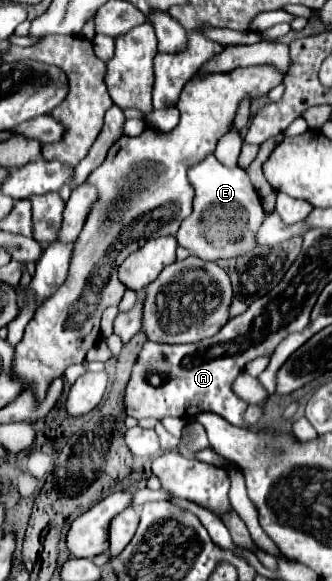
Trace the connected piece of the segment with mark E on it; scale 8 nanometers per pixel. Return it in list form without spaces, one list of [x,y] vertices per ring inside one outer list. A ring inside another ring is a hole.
[[[207,155],[189,169],[187,179],[195,189],[193,213],[181,223],[175,235],[177,243],[205,261],[241,257],[253,251],[257,245],[255,235],[265,221],[265,211],[247,173],[239,167],[225,167],[215,155]]]

